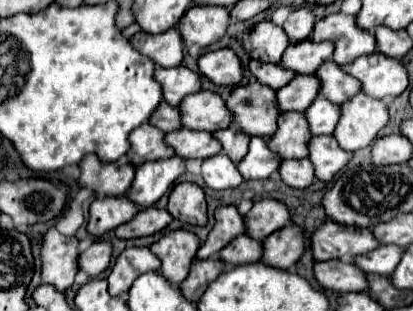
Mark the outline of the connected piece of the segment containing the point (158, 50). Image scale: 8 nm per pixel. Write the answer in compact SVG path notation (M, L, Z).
M170 29L160 35L148 35L144 31L130 37L134 49L142 51L142 55L150 57L160 67L178 67L182 61L182 39L176 29Z

